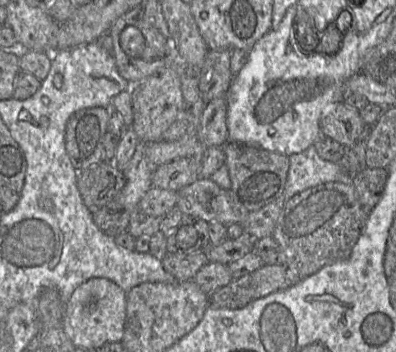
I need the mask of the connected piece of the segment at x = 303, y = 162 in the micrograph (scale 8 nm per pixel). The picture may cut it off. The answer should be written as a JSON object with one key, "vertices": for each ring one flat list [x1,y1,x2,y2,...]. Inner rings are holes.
{"vertices":[[311,145,301,153,289,157,290,166,284,187,283,198,290,199,308,188,327,182,351,182,352,176,339,163,322,159]]}

